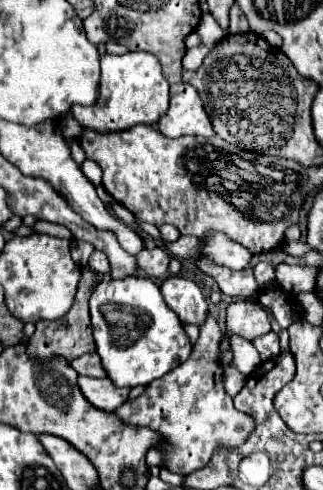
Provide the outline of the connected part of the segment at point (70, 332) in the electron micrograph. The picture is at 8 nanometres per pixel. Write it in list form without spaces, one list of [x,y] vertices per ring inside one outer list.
[[[84,267],[80,287],[78,287],[78,295],[76,295],[74,305],[68,311],[68,315],[64,319],[58,319],[58,323],[44,323],[44,321],[36,323],[34,335],[26,341],[26,351],[28,351],[30,359],[64,357],[66,361],[72,361],[80,355],[96,351],[96,343],[94,343],[92,327],[90,327],[90,311],[88,311],[88,299],[90,299],[90,293],[92,293],[94,285],[96,285],[96,275],[92,273],[90,267]]]

